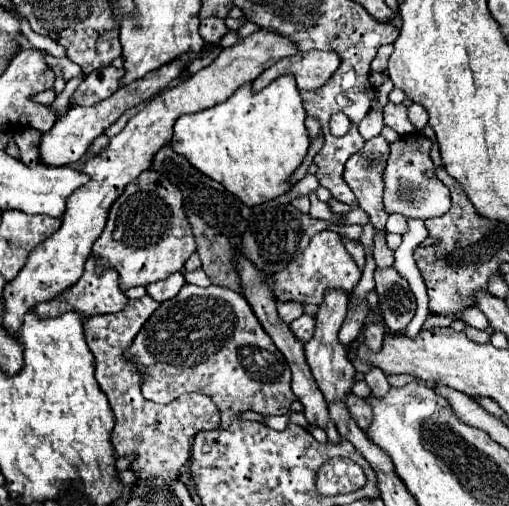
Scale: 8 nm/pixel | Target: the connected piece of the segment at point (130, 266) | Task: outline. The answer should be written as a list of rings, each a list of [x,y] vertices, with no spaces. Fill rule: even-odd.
[[[152,169],[144,171],[136,181],[132,181],[114,201],[108,223],[92,247],[98,273],[104,269],[118,271],[122,291],[162,281],[164,277],[180,271],[194,251],[196,241],[182,211],[180,189]]]

